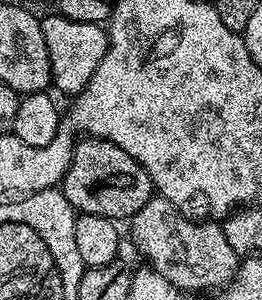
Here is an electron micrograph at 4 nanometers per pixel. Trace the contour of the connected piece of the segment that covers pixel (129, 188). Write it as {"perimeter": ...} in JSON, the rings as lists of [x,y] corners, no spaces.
{"perimeter":[[[89,136],[76,143],[69,170],[63,175],[61,191],[76,213],[101,214],[101,218],[127,222],[151,200],[153,185],[147,171],[132,156],[125,154],[121,146]]]}

